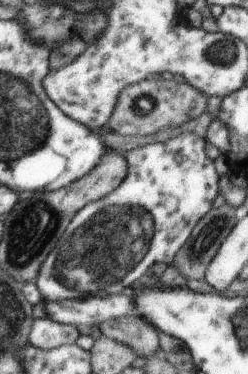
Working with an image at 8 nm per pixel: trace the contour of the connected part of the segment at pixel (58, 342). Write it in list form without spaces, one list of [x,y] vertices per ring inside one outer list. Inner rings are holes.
[[[49,317],[35,319],[33,342],[37,348],[51,350],[63,345],[76,344],[79,337],[76,326],[55,322]]]

